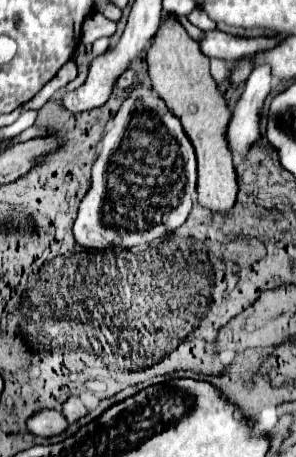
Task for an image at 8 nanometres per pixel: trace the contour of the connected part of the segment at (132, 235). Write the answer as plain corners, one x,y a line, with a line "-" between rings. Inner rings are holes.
138,80
132,84
132,92
128,94
128,98
122,102
122,106
118,108
114,120
112,120
112,126
110,130
106,132
104,140
102,140
102,152
96,160
96,164
92,166
92,184
90,184
90,190
86,192
84,200
80,202
80,208
78,208
78,218
74,222
74,238
76,238
76,244
78,246
84,246
84,248
110,248
110,246
120,246
120,248
132,248
132,246
140,246
140,244
150,244
152,240
156,238
162,238
166,236
168,232
176,230
178,226
182,226
188,218
188,212
192,208
192,196
196,192
196,180
198,180
198,170
196,170
196,152
194,152
194,146
188,138
188,134
184,132
182,128
182,122
180,118
176,118
176,114
166,106
166,102
154,92
152,86
148,84
140,84

